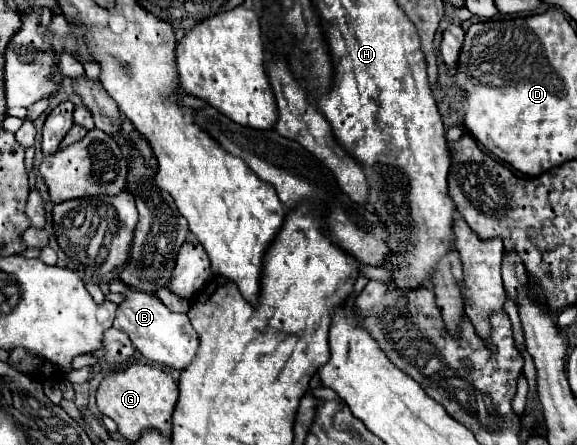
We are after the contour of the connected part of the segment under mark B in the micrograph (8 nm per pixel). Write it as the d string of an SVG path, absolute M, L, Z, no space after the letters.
M109 280L111 292L119 292L123 296L123 302L117 306L117 316L113 326L119 328L129 336L133 346L149 360L163 366L169 366L173 370L185 370L189 362L195 358L197 352L197 332L193 330L189 318L185 314L171 312L157 296L139 292L123 284L121 280Z

